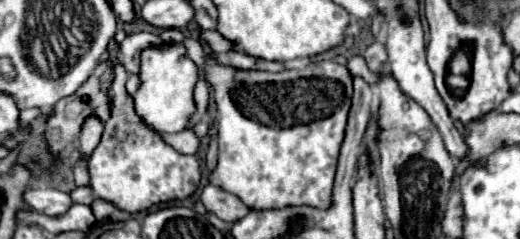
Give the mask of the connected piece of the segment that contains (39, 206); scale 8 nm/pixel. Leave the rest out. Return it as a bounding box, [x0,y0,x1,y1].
[22,189,72,217]

